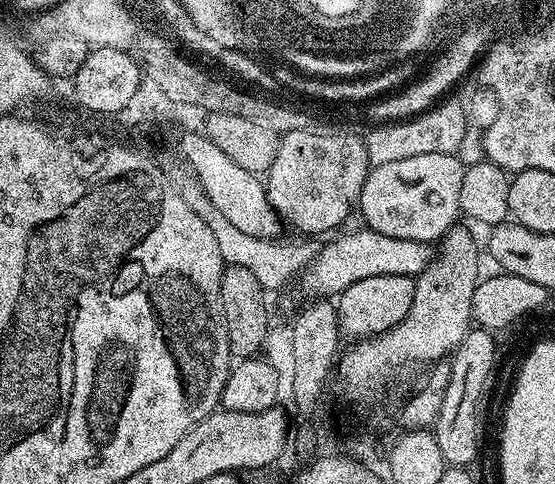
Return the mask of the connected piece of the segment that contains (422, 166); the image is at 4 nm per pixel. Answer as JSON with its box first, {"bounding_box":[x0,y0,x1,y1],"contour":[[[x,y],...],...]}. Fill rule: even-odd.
{"bounding_box":[359,153,466,242],"contour":[[[454,153],[447,154],[415,154],[415,158],[399,158],[399,162],[383,162],[376,166],[370,167],[368,176],[363,182],[363,190],[359,201],[359,216],[365,219],[364,223],[372,230],[379,234],[387,234],[387,238],[411,238],[415,242],[437,242],[441,237],[458,223],[457,216],[462,215],[461,207],[459,206],[459,190],[463,186],[463,174],[466,170],[464,163],[460,164],[457,161],[458,157]]]}

